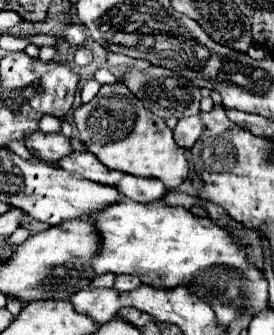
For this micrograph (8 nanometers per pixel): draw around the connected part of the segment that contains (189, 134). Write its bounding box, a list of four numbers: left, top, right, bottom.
[174,115,202,149]

